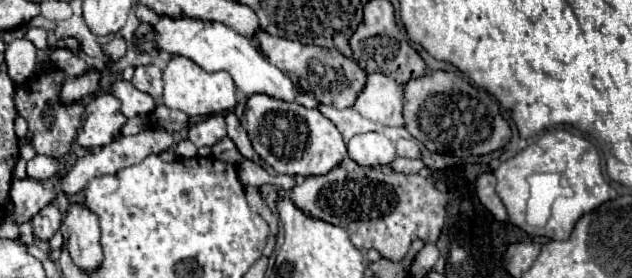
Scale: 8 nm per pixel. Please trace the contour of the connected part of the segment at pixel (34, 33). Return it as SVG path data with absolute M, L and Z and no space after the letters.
M30 28L28 29L25 38L32 41L37 49L47 50L49 49L49 45L45 39L45 30L41 28Z

